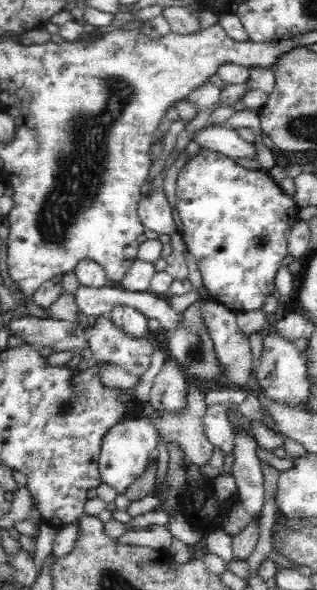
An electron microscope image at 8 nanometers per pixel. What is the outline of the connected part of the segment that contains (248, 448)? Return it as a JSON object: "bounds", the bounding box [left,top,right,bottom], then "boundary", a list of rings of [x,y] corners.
{"bounds":[233,431,265,518],"boundary":[[[235,431],[235,464],[233,476],[238,488],[237,498],[243,501],[252,518],[257,518],[265,502],[265,480],[262,463],[256,458],[258,444],[254,438]]]}

